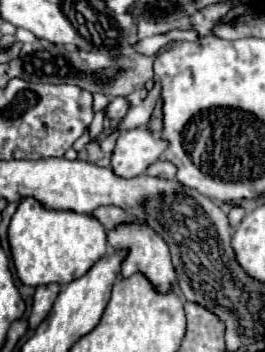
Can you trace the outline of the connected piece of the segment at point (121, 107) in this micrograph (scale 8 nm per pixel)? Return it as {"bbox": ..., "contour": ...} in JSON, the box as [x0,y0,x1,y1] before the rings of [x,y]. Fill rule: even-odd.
{"bbox":[106,98,130,122],"contour":[[[114,98],[114,100],[108,104],[108,108],[106,108],[106,116],[108,116],[112,122],[118,122],[118,120],[122,120],[122,118],[126,116],[128,108],[130,108],[130,102],[128,102],[126,98]]]}

